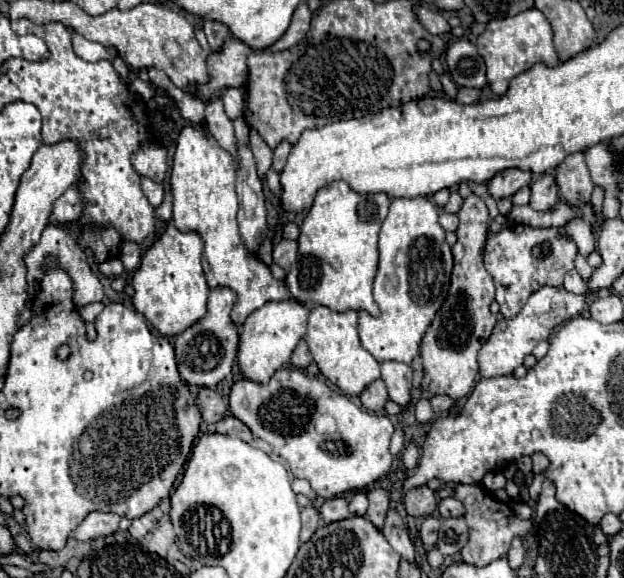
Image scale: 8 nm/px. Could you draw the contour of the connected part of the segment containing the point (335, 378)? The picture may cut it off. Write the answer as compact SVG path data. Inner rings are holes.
M314 306L308 318L308 332L304 336L320 372L348 396L358 396L370 382L380 378L380 364L368 350L362 348L356 326L358 326L356 310L334 312L326 306Z

